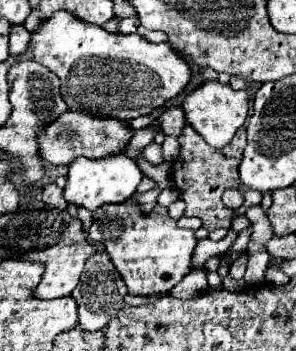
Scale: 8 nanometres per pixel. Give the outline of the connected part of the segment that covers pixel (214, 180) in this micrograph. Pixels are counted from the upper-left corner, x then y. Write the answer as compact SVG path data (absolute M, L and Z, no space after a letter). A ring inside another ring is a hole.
M189 124L185 126L181 138L181 152L177 156L177 160L173 162L173 186L179 194L179 198L187 204L185 208L185 216L197 216L203 222L203 228L207 228L209 232L215 228L229 228L231 220L235 216L243 216L247 212L247 208L257 206L261 202L261 192L247 188L241 180L239 180L239 162L243 156L243 148L247 144L247 134L245 128L237 130L237 134L233 136L233 140L229 142L229 146L221 148L221 150L213 150ZM227 188L237 188L243 192L245 202L241 208L231 210L223 204L221 194Z

